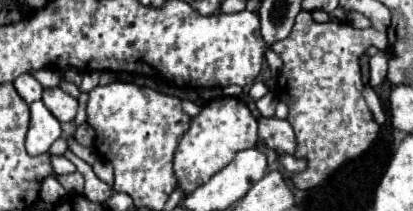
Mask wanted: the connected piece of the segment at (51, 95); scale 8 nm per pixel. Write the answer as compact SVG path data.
M60 88L44 90L42 102L46 104L46 108L48 108L60 122L70 122L70 120L76 118L76 110L78 110L76 98L72 98L70 94L62 92Z

